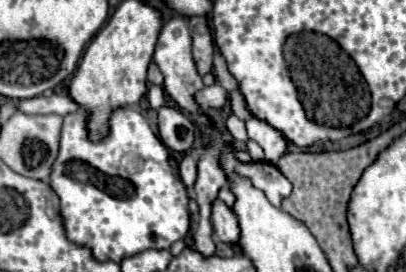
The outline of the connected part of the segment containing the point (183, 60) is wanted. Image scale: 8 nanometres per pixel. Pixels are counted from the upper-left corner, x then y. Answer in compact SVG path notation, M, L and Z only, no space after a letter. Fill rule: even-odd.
M173 17L171 21L167 21L163 25L163 31L159 35L159 41L157 41L157 47L155 47L155 55L153 55L153 61L157 63L157 67L161 69L161 73L165 75L165 93L187 113L191 115L199 115L199 109L193 101L193 93L203 89L203 81L201 77L197 75L197 69L195 69L195 63L193 63L193 57L191 57L191 35L189 35L189 29L187 29L187 23L181 19L181 17Z

